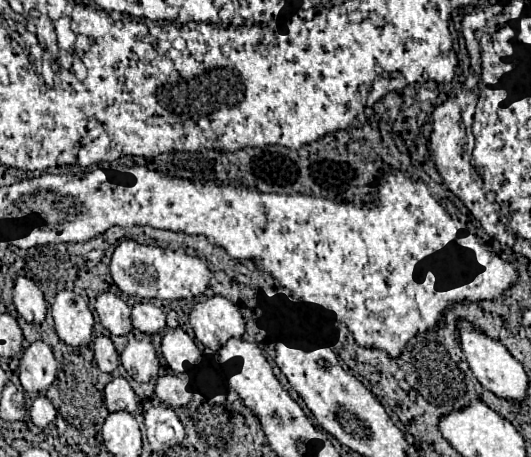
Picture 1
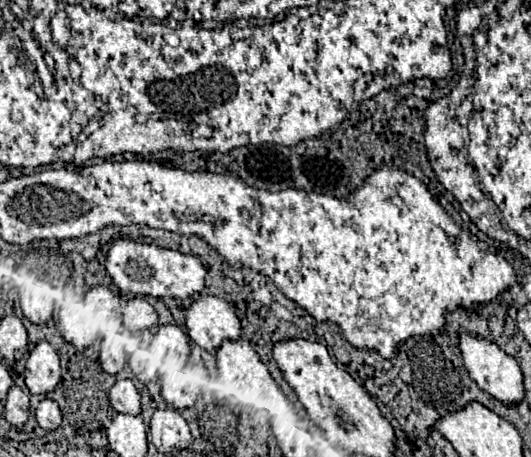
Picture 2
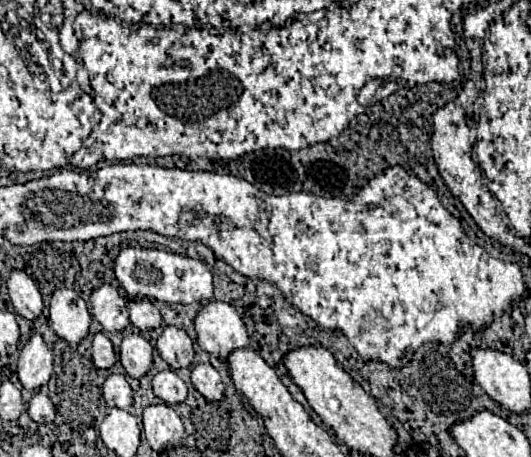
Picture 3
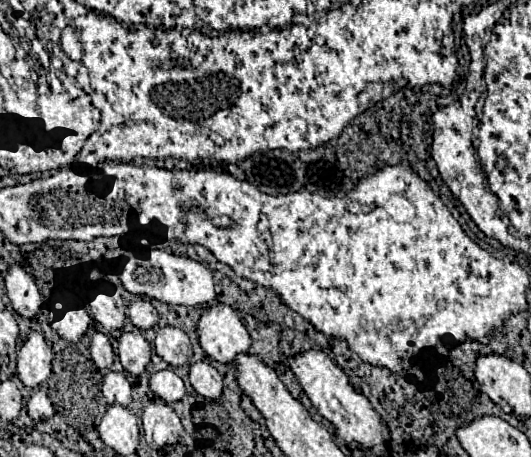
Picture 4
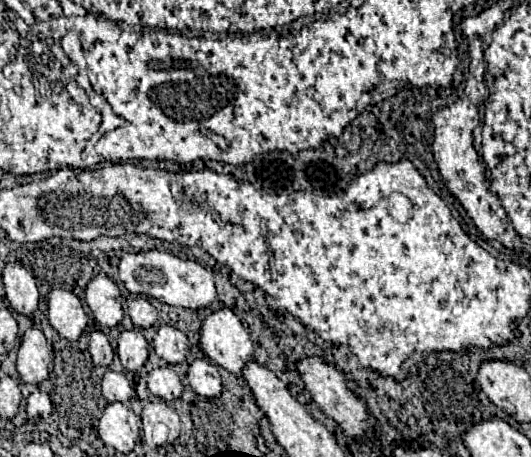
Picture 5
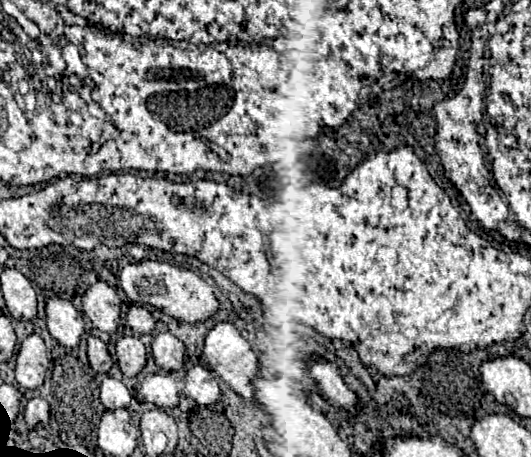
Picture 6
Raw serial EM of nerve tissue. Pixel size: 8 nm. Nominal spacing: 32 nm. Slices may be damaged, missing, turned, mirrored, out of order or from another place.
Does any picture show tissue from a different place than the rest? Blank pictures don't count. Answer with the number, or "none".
none

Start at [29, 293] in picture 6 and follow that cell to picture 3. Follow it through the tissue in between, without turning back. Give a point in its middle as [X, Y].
[27, 300]

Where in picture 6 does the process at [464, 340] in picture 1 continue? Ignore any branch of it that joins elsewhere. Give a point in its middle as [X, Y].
[510, 381]

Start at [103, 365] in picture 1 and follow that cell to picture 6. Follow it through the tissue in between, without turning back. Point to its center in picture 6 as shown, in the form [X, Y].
[99, 356]

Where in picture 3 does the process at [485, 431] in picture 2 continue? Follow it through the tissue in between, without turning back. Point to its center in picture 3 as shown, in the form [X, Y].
[499, 450]

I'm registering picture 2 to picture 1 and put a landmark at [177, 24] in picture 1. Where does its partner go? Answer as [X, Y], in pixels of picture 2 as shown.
[171, 20]

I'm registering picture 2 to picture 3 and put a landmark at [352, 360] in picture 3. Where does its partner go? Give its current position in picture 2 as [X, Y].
[346, 356]

